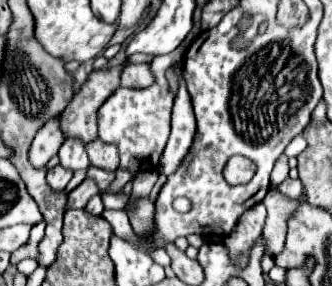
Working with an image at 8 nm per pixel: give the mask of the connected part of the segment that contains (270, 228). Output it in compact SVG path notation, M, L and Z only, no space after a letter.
M269 192L263 204L267 208L267 222L263 226L263 236L267 240L267 254L275 256L283 250L287 220L297 210L297 200L289 200L279 192Z

